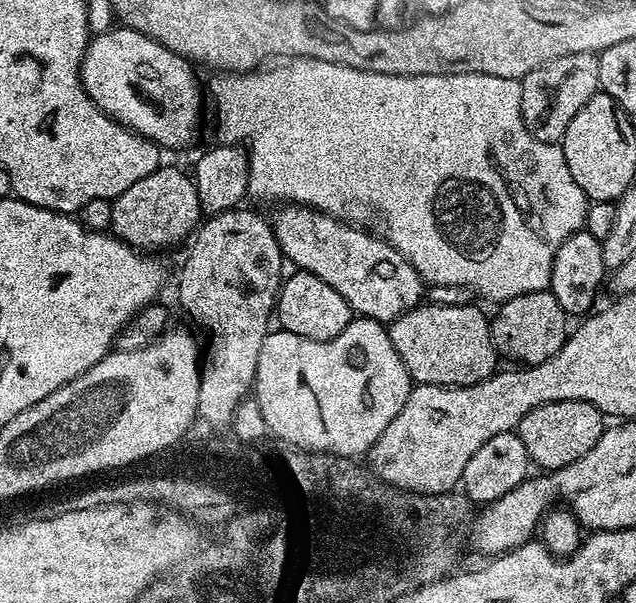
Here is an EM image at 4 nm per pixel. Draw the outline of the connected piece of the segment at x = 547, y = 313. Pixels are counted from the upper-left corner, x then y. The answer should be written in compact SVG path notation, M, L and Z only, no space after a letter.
M546 289L535 293L523 293L519 297L511 297L500 304L497 316L492 316L489 332L493 338L493 346L502 356L514 359L514 364L534 367L539 361L547 361L547 357L555 357L567 338L567 316L559 301L555 301L553 292Z

